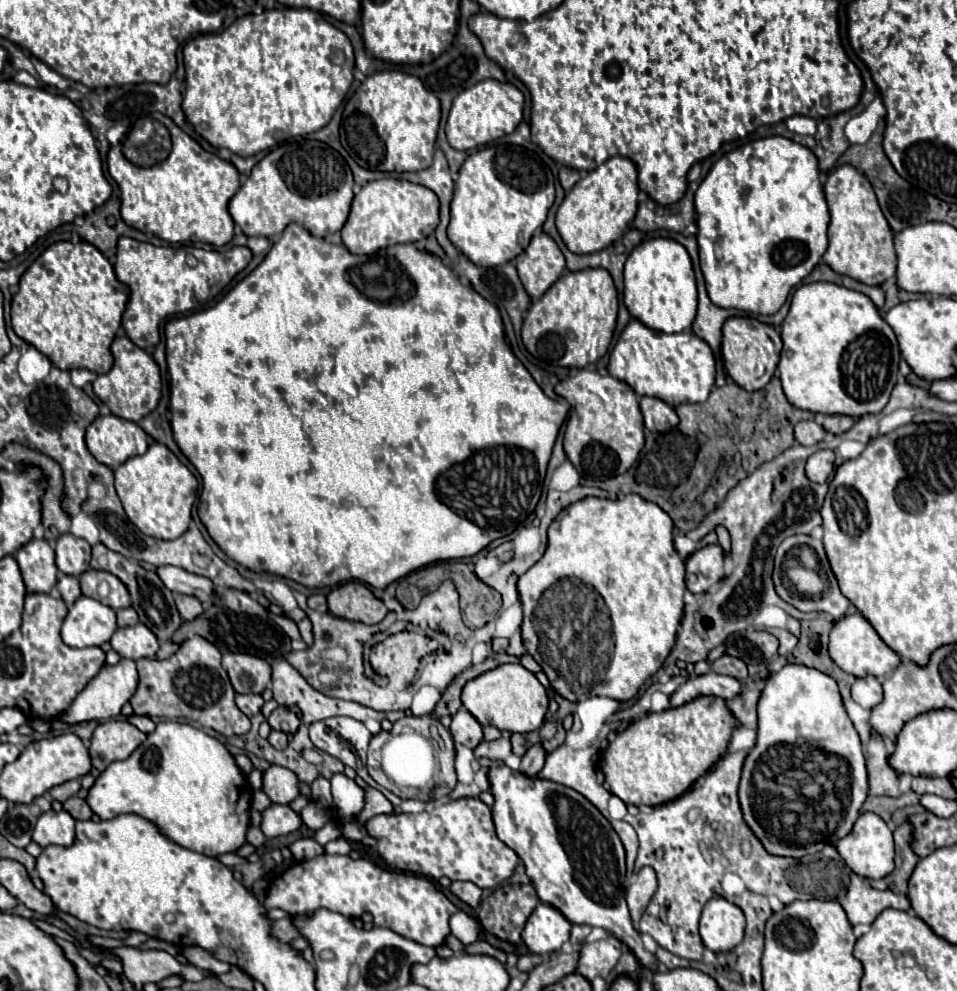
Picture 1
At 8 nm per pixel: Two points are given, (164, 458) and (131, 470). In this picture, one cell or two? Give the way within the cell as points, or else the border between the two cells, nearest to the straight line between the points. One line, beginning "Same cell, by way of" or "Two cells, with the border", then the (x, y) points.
Same cell, by way of (150, 460)

